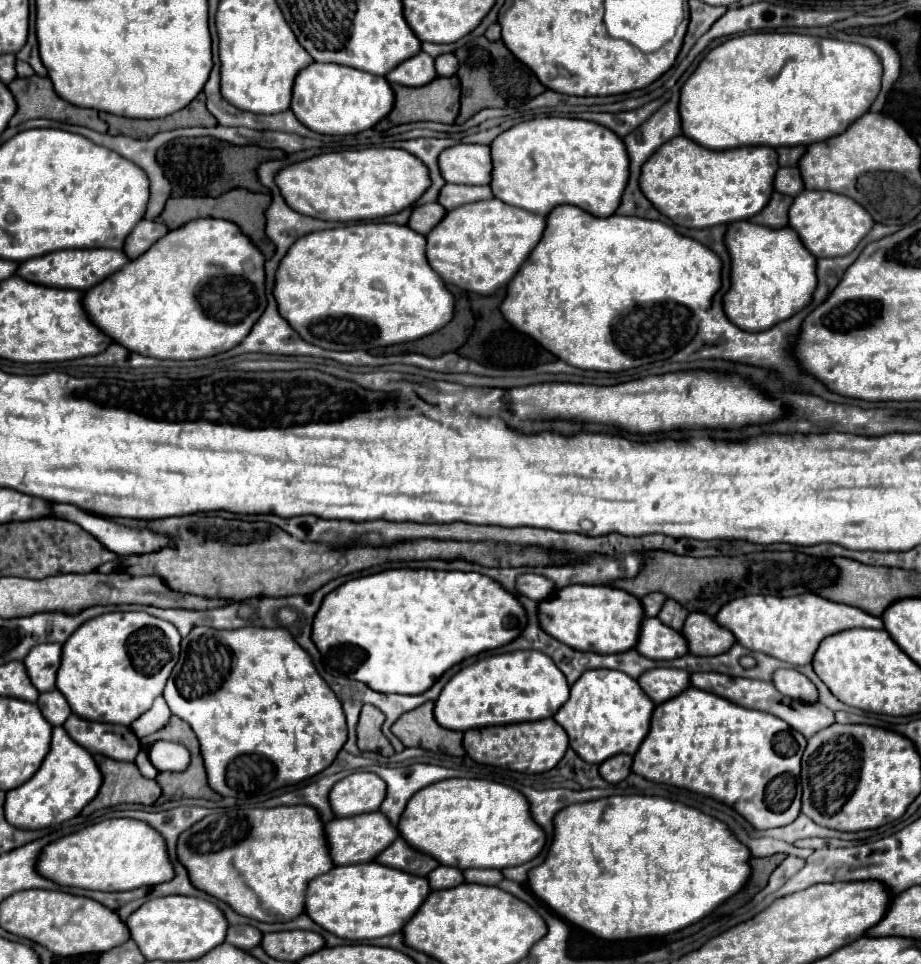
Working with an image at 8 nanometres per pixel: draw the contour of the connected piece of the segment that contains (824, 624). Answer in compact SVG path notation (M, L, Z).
M751 594L725 604L715 616L719 624L729 628L739 644L749 650L763 652L767 656L775 656L793 666L811 664L819 644L823 638L851 630L851 628L875 628L883 630L883 620L871 616L855 606L831 602L819 594L801 594L801 596L763 596Z

